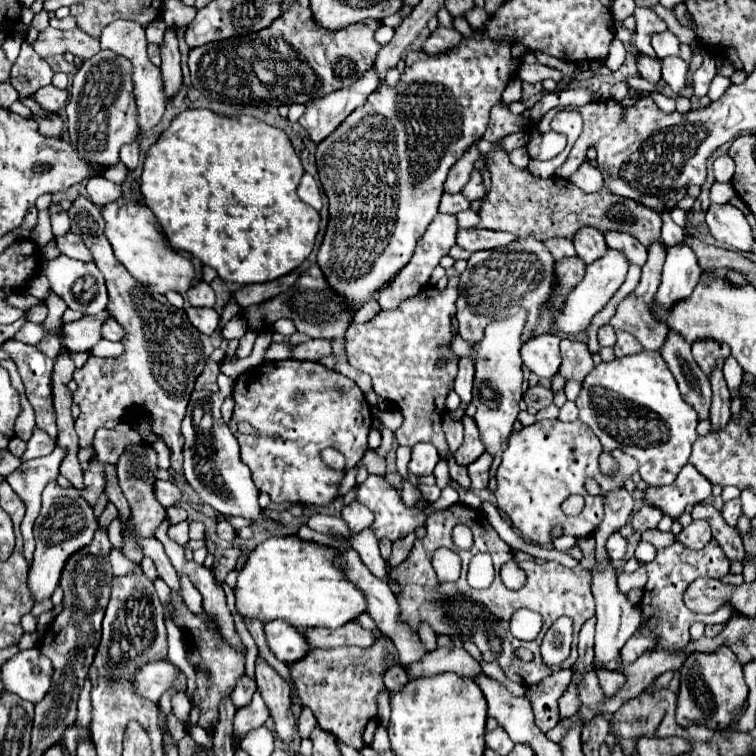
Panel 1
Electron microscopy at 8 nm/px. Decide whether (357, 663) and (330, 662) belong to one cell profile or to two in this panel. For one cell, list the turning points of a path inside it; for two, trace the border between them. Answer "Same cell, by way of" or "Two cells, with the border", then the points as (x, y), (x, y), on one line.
Same cell, by way of (343, 661)

